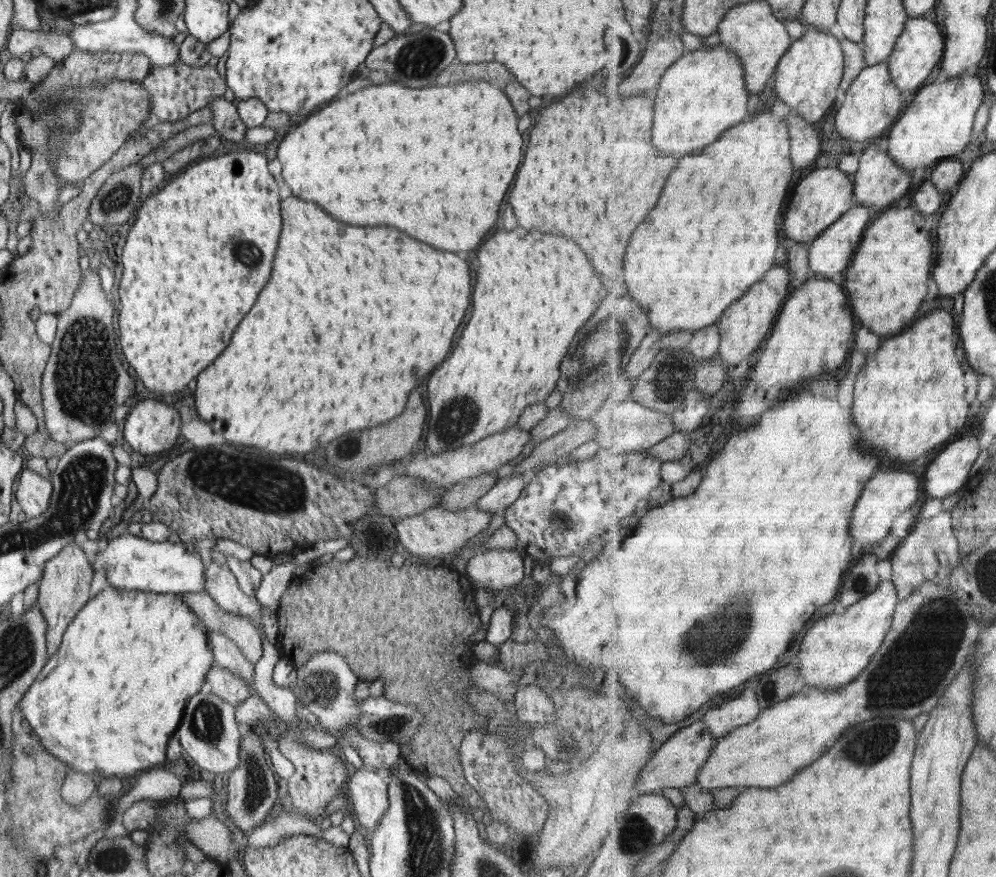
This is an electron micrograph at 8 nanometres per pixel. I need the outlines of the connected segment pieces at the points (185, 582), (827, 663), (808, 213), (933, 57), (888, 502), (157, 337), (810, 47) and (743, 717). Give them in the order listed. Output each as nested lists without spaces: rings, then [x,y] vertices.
[[[120,535],[108,542],[103,552],[99,552],[93,571],[101,571],[108,585],[123,590],[136,590],[157,594],[178,594],[189,592],[198,594],[204,591],[205,567],[197,553],[190,553],[184,542],[151,542],[139,536]]]
[[[885,580],[877,593],[870,594],[843,614],[830,613],[808,631],[795,660],[800,664],[808,686],[834,690],[856,682],[874,662],[892,632],[897,608],[902,603],[898,585]]]
[[[838,166],[812,172],[796,188],[791,202],[784,230],[798,242],[812,243],[855,206],[861,204],[857,197],[856,176],[840,170]]]
[[[912,17],[906,32],[901,36],[898,42],[897,50],[893,57],[889,59],[894,82],[906,92],[920,90],[928,82],[928,78],[934,74],[936,66],[945,61],[947,52],[948,38],[945,31],[937,22],[932,22],[928,18]]]
[[[902,468],[882,469],[882,471],[879,471],[870,480],[864,494],[861,496],[857,509],[854,511],[852,530],[854,539],[859,542],[859,547],[878,546],[884,538],[892,535],[894,521],[902,512],[906,512],[906,510],[910,510],[918,504],[918,500],[924,494],[922,490],[924,490],[922,480],[912,472],[906,472]]]
[[[261,149],[254,152],[232,152],[220,158],[203,159],[200,163],[190,164],[178,178],[166,182],[165,188],[162,188],[154,196],[142,201],[138,206],[136,221],[129,230],[126,244],[122,250],[122,278],[120,280],[118,294],[120,296],[120,315],[118,328],[120,328],[120,346],[122,354],[128,360],[128,364],[134,368],[138,378],[146,384],[146,388],[156,390],[156,392],[180,392],[182,388],[188,386],[190,380],[194,380],[206,366],[210,366],[218,354],[228,346],[236,326],[240,320],[250,312],[254,306],[260,290],[266,286],[270,280],[272,272],[272,262],[276,254],[280,233],[282,230],[282,215],[280,188],[274,180],[270,171],[268,171],[268,158]]]
[[[808,24],[807,32],[798,39],[778,67],[776,90],[792,109],[798,110],[808,122],[820,122],[836,104],[840,84],[846,74],[844,42],[834,34]]]
[[[756,687],[744,692],[740,697],[714,707],[705,715],[705,721],[723,738],[732,734],[737,728],[756,722],[765,711]]]

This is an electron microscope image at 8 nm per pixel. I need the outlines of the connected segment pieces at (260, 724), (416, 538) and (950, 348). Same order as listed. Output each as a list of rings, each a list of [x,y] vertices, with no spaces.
[[[251,692],[250,696],[235,708],[235,719],[238,724],[259,733],[263,732],[264,728],[268,728],[268,732],[272,727],[275,728],[274,720],[277,717],[258,694]]]
[[[431,504],[420,514],[403,517],[395,526],[402,547],[414,556],[442,559],[446,555],[458,553],[472,537],[482,532],[482,527],[490,521],[491,514],[475,505],[462,510],[445,510]]]
[[[938,310],[926,318],[916,321],[914,328],[906,330],[902,336],[896,336],[886,342],[886,346],[874,354],[866,368],[857,375],[858,390],[853,412],[856,423],[860,426],[861,438],[866,446],[876,450],[886,450],[894,460],[918,460],[924,458],[934,448],[942,447],[946,442],[953,442],[954,436],[962,434],[972,416],[972,408],[976,408],[966,400],[966,370],[958,356],[963,356],[961,342],[958,341],[958,322],[954,314],[946,310]]]

